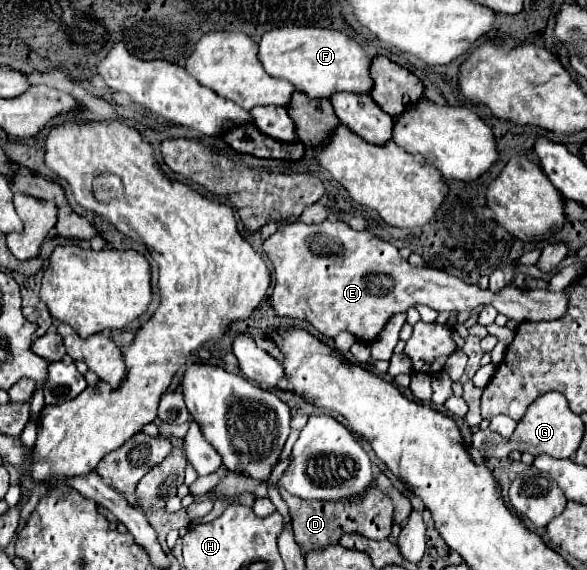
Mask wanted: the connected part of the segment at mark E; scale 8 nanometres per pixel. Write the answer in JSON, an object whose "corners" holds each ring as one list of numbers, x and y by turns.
{"corners":[[295,220,279,228,271,238,265,240,263,250,275,268,275,288,271,296,271,306,277,316,287,316,295,320,305,320,317,328,323,336,335,338,339,332,351,332,361,342,373,342,385,328,391,316,407,312,411,306,425,304,437,312,471,312,477,306,493,304,501,314,515,322,527,320,557,320,567,314,567,292,551,290,521,290,515,286,505,286,499,294,491,290,481,290,473,284,465,284,453,274,437,270,433,266,411,266,401,258,395,246,369,234,357,232,349,224,336,220,325,220,321,224,303,224]]}

